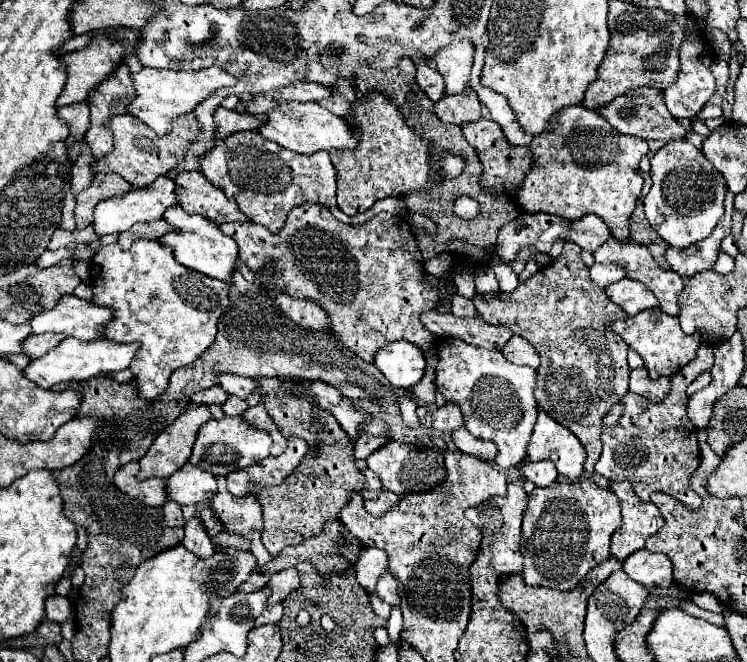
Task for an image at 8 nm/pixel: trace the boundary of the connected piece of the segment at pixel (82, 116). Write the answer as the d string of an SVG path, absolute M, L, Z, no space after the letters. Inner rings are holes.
M87 102L63 106L63 108L59 108L59 118L67 120L67 126L71 132L67 138L67 156L73 162L79 156L85 132L89 128L89 106L87 106Z

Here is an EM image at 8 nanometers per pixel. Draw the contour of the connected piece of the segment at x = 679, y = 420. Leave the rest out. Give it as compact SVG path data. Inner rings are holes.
M701 344L697 358L671 378L673 388L663 402L651 404L647 398L627 392L615 406L611 406L603 418L603 452L595 464L595 472L607 480L631 480L637 496L645 502L653 492L663 492L675 496L675 500L687 504L691 510L699 508L701 498L689 488L689 478L699 464L699 440L697 428L687 416L689 396L685 394L685 388L713 364L713 348Z

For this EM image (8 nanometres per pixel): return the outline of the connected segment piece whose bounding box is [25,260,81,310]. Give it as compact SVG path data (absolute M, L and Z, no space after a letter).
M69 260L35 272L25 280L25 286L35 290L35 294L39 294L39 306L43 310L43 308L53 308L59 296L71 294L79 286L79 282L81 280L75 274L73 262Z

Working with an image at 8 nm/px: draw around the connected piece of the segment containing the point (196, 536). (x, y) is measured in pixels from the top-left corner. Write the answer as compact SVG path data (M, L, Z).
M193 516L187 524L185 524L185 538L183 538L183 546L193 552L195 556L199 556L199 560L205 560L207 556L215 554L215 546L211 542L211 538L207 536L203 524L199 522L197 516Z

